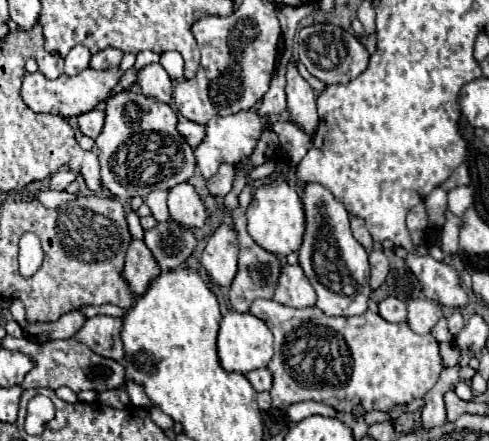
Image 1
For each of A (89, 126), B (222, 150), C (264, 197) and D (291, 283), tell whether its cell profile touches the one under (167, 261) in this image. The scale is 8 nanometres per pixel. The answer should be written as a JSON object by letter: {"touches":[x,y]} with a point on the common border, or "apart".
{"A":"apart","B":"apart","C":"apart","D":"apart"}

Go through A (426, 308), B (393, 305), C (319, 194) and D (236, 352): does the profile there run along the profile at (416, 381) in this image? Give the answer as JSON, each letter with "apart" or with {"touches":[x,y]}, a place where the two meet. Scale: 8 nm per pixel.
{"A":{"touches":[415,331]},"B":{"touches":[390,321]},"C":{"touches":[338,316]},"D":{"touches":[269,329]}}

